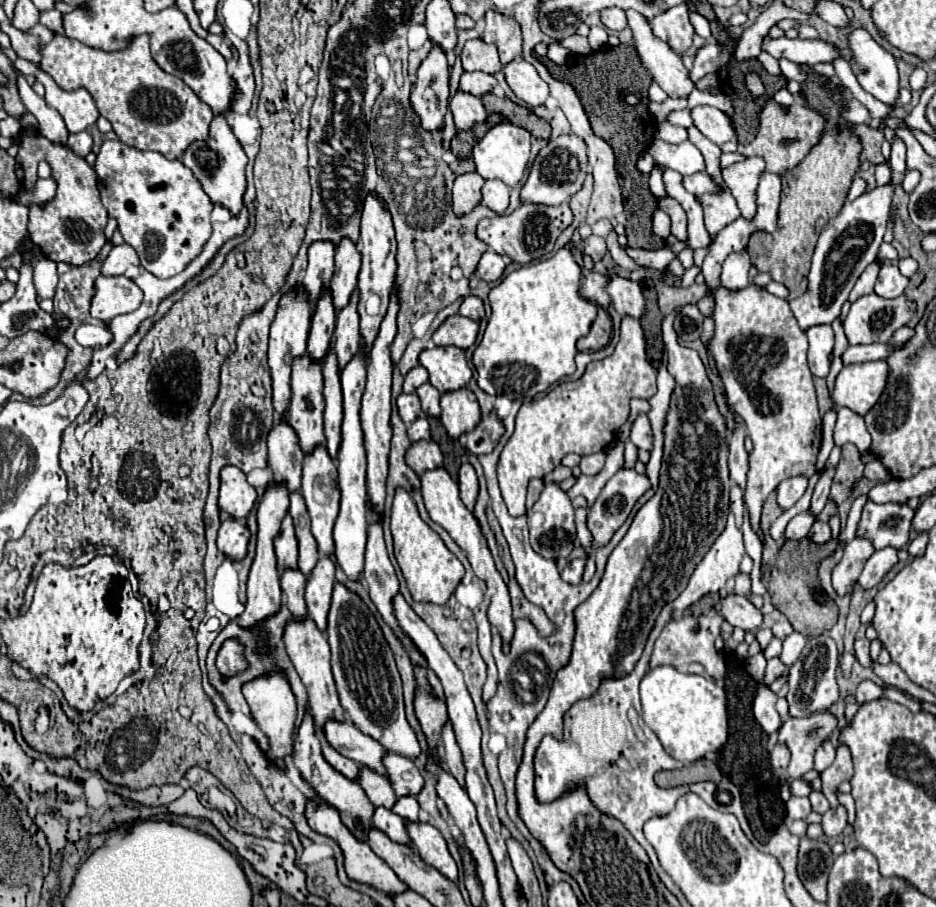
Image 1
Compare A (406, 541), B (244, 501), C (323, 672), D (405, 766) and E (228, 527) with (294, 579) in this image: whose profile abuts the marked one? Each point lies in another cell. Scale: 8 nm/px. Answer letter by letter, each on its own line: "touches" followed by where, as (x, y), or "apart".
A: apart
B: apart
C: touches (297, 619)
D: apart
E: apart

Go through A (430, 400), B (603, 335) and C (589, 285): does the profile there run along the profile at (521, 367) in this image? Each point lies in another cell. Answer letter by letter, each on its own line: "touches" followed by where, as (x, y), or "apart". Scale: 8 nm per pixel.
A: apart
B: touches (589, 330)
C: touches (583, 295)

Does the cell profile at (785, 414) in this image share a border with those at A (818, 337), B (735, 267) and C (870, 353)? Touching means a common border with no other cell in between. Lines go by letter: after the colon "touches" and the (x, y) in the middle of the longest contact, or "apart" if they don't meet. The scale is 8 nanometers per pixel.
A: touches (806, 355)
B: touches (734, 288)
C: apart

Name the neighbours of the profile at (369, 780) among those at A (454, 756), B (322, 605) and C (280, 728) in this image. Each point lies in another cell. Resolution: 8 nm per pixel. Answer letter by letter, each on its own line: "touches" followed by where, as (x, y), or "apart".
A: apart
B: apart
C: apart

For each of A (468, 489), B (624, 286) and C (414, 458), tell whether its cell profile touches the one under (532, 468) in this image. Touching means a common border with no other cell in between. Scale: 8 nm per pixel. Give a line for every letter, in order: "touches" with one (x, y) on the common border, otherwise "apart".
A: apart
B: touches (631, 316)
C: apart

